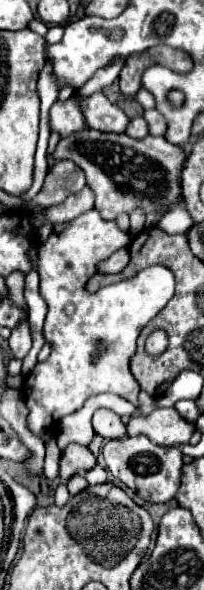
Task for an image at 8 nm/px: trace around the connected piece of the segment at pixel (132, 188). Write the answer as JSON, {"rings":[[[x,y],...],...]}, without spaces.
{"rings":[[[83,129],[59,139],[51,157],[55,161],[73,161],[83,169],[87,185],[95,193],[95,209],[107,221],[115,221],[119,213],[133,213],[135,209],[145,213],[161,209],[169,211],[173,203],[181,203],[179,175],[187,157],[179,145],[169,143],[163,137],[147,135],[143,139],[133,139],[125,133]]]}

